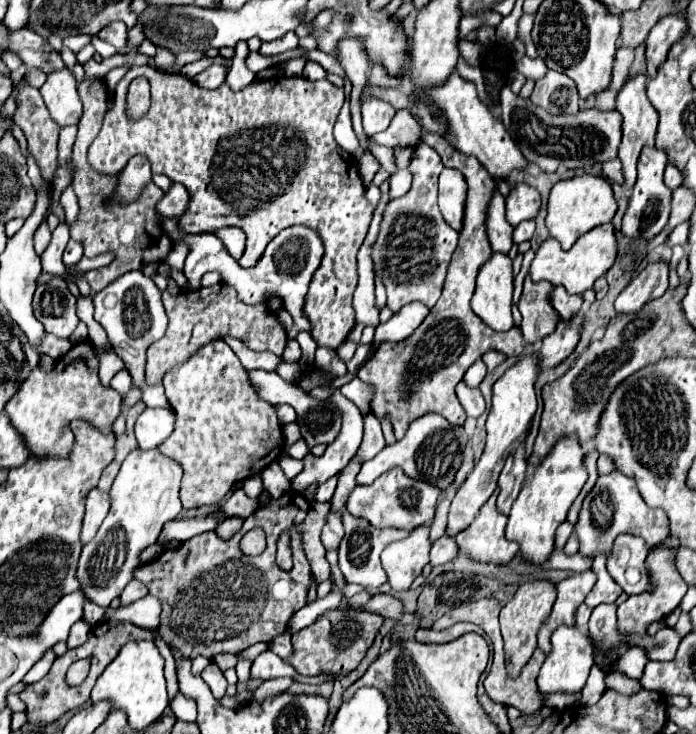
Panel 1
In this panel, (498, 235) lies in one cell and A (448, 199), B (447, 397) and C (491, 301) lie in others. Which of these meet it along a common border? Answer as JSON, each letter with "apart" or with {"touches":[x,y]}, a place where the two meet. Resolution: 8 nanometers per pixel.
{"A":"apart","B":{"touches":[486,218]},"C":{"touches":[500,251]}}

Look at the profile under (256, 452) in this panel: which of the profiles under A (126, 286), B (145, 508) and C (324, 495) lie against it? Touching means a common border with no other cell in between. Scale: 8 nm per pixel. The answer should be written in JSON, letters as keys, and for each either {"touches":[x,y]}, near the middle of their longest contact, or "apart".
{"A":{"touches":[166,395]},"B":{"touches":[182,473]},"C":"apart"}

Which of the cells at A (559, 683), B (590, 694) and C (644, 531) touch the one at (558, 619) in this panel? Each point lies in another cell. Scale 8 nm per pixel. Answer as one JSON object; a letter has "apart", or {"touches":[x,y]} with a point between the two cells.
{"A":{"touches":[554,631]},"B":"apart","C":{"touches":[593,584]}}

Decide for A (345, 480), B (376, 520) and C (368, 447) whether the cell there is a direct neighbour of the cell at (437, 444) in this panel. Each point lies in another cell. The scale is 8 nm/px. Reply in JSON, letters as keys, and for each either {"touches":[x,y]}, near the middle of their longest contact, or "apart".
{"A":{"touches":[357,474]},"B":{"touches":[404,474]},"C":{"touches":[374,455]}}

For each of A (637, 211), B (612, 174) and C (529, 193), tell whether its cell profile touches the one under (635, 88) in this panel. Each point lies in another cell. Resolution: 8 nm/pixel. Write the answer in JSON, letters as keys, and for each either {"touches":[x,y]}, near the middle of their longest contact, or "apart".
{"A":{"touches":[638,162]},"B":{"touches":[621,169]},"C":"apart"}

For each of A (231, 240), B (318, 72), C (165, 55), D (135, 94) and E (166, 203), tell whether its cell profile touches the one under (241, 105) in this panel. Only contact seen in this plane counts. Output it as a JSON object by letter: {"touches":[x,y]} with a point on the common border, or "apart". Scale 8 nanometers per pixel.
{"A":{"touches":[244,234]},"B":{"touches":[312,79]},"C":{"touches":[160,69]},"D":{"touches":[127,95]},"E":{"touches":[188,196]}}

